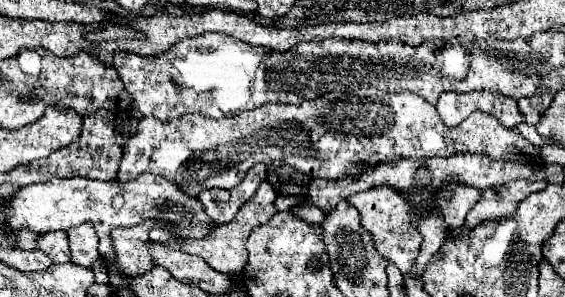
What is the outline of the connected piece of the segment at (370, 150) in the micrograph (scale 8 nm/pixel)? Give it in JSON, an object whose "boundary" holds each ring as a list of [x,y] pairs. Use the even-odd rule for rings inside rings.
{"boundary":[[[351,88],[345,92],[329,92],[315,100],[303,100],[297,104],[265,104],[255,110],[241,112],[237,116],[225,116],[221,120],[205,116],[181,116],[173,122],[159,122],[153,116],[139,120],[137,132],[127,138],[123,146],[123,160],[119,168],[119,180],[133,180],[143,172],[165,176],[167,180],[177,180],[189,196],[199,196],[207,188],[233,188],[237,186],[249,168],[263,162],[289,160],[289,166],[309,174],[311,178],[341,180],[345,176],[355,176],[365,172],[369,166],[377,166],[385,160],[395,158],[449,158],[455,154],[485,154],[493,160],[507,160],[519,164],[541,166],[541,150],[525,140],[517,130],[507,130],[497,124],[495,116],[473,112],[461,124],[447,128],[437,114],[437,108],[427,100],[409,92],[383,92],[377,88]]]}

